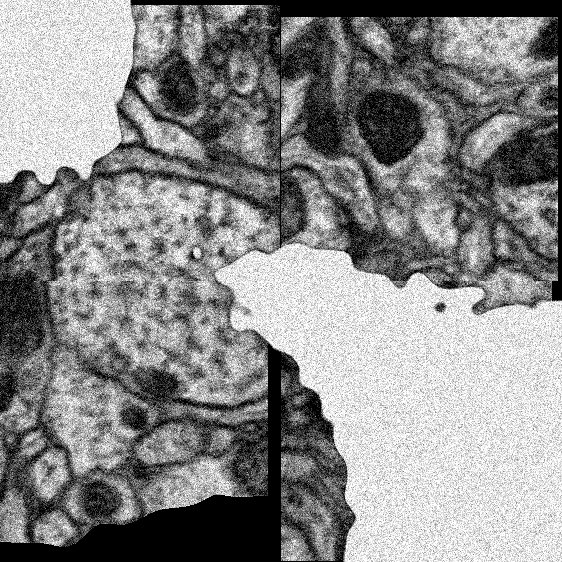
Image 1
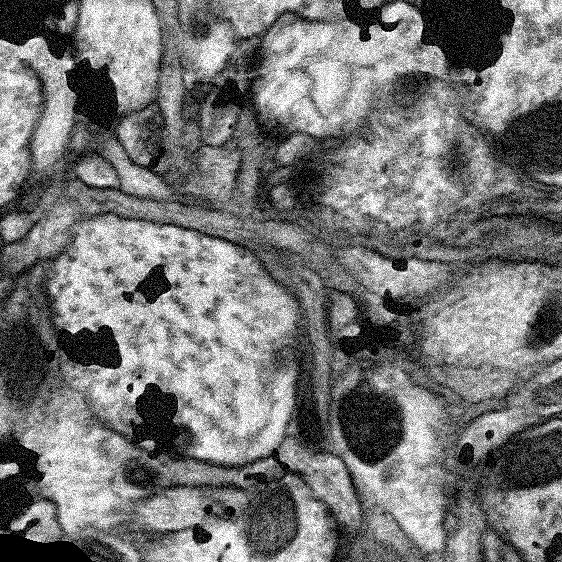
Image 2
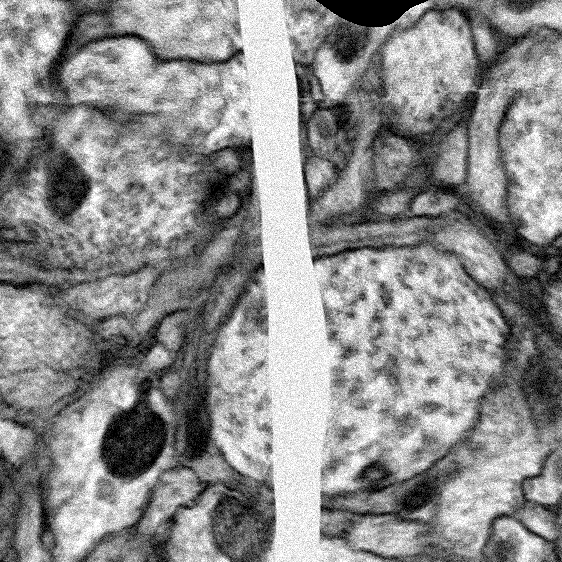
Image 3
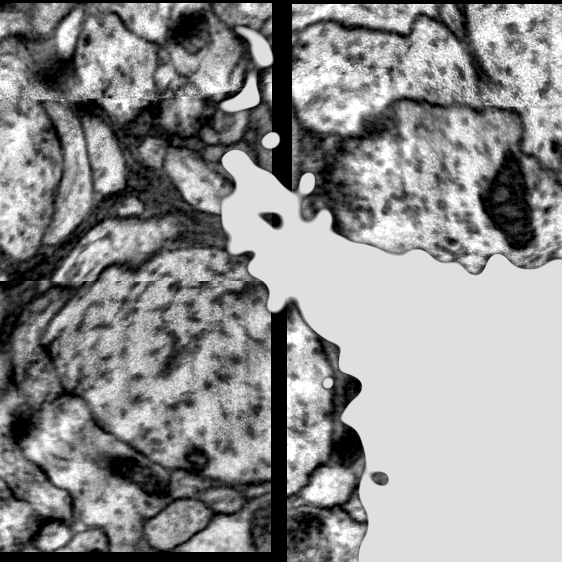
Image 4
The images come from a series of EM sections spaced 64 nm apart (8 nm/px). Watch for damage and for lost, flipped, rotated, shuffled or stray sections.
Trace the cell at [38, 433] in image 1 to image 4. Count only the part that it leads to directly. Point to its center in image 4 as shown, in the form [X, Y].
[56, 535]

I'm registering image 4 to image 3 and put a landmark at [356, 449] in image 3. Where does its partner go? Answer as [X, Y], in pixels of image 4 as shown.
[209, 427]

